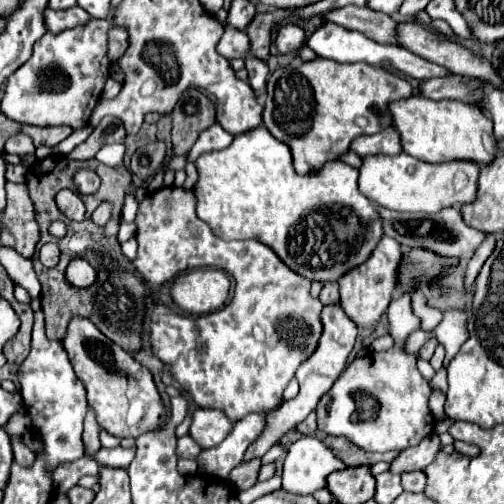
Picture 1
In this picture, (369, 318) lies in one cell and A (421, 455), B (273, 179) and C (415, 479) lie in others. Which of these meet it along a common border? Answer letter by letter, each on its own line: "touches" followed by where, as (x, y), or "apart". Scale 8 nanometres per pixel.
A: apart
B: touches (362, 262)
C: apart

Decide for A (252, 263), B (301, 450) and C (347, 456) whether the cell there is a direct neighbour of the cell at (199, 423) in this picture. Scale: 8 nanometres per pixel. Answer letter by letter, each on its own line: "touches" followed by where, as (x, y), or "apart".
A: touches (219, 410)
B: apart
C: apart

